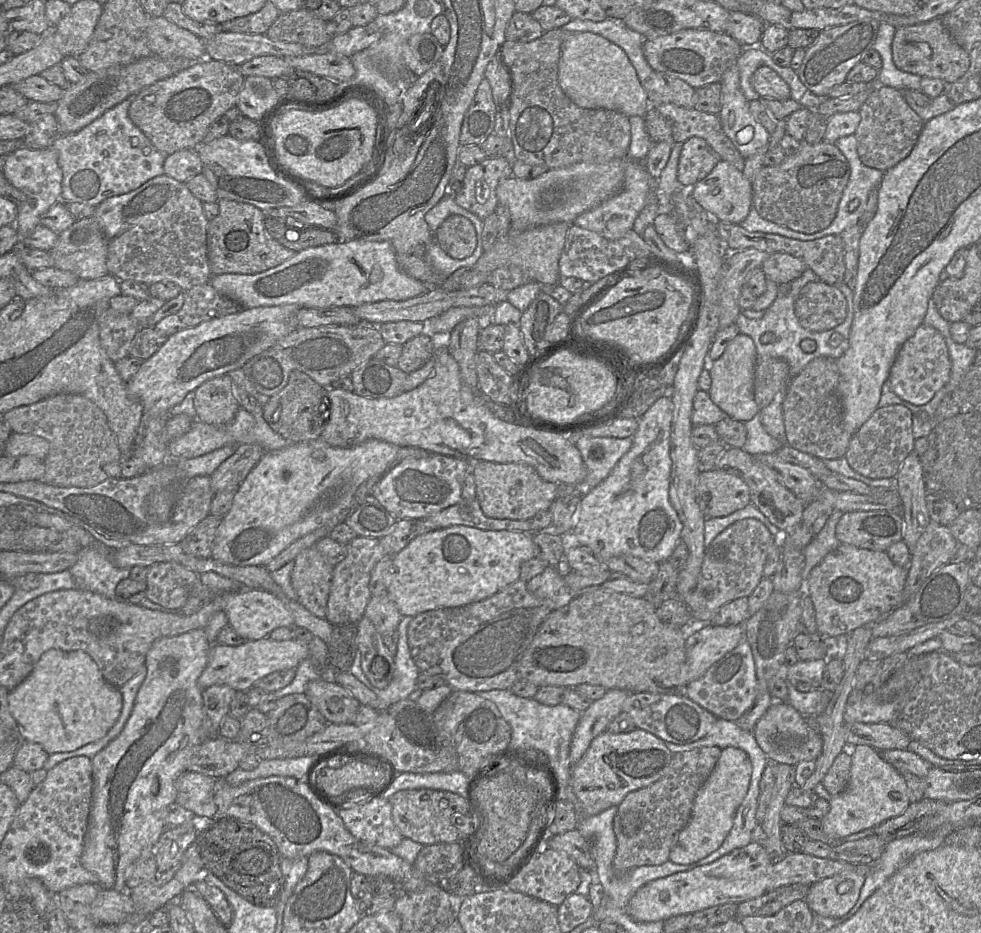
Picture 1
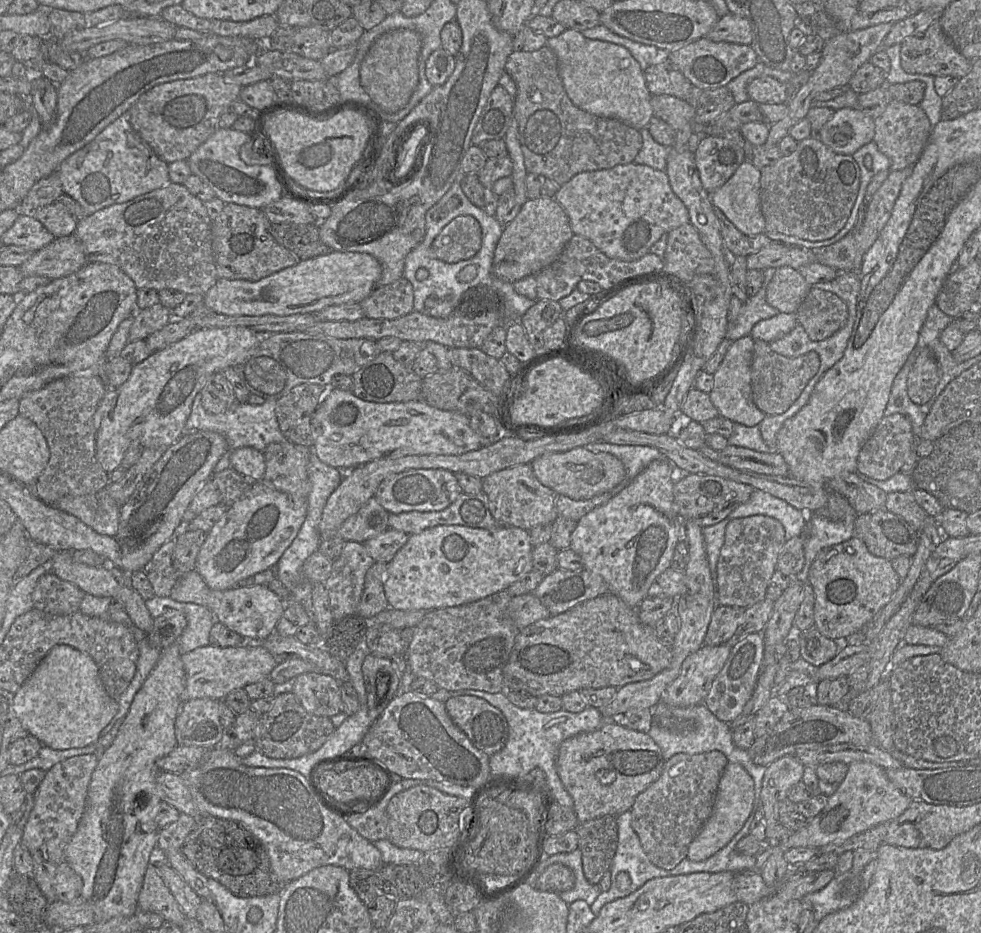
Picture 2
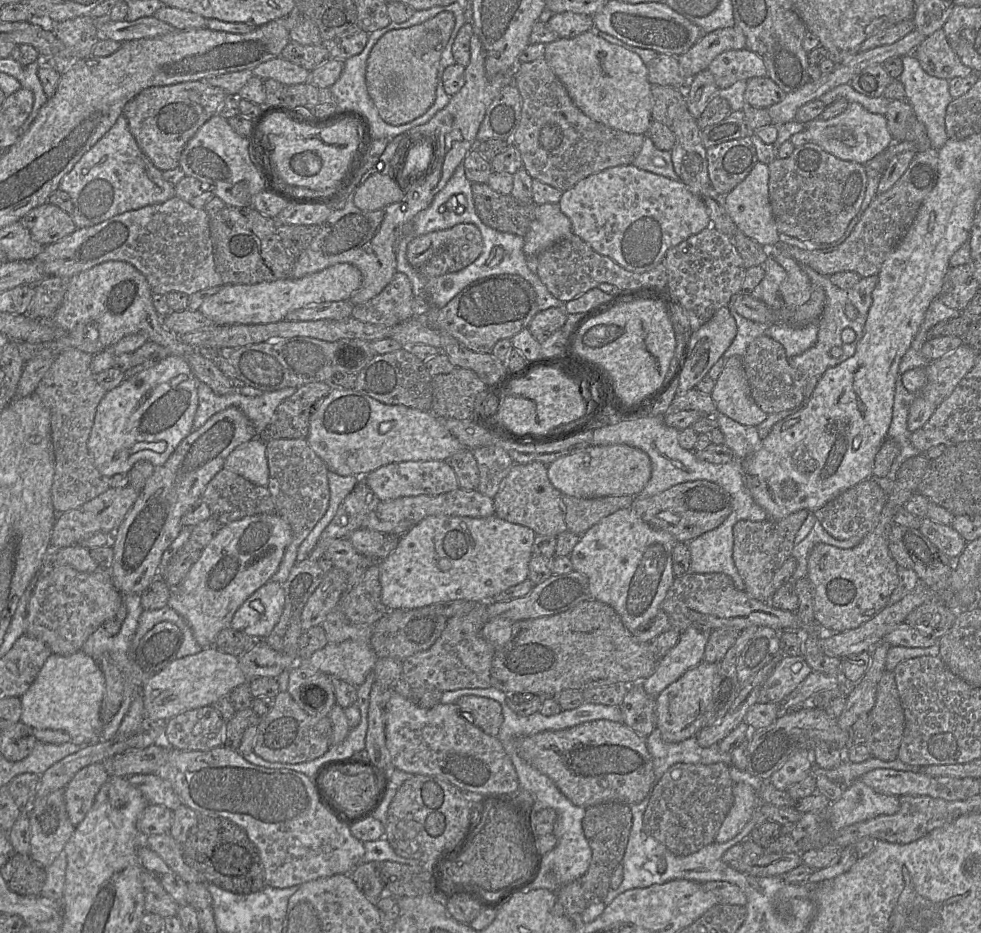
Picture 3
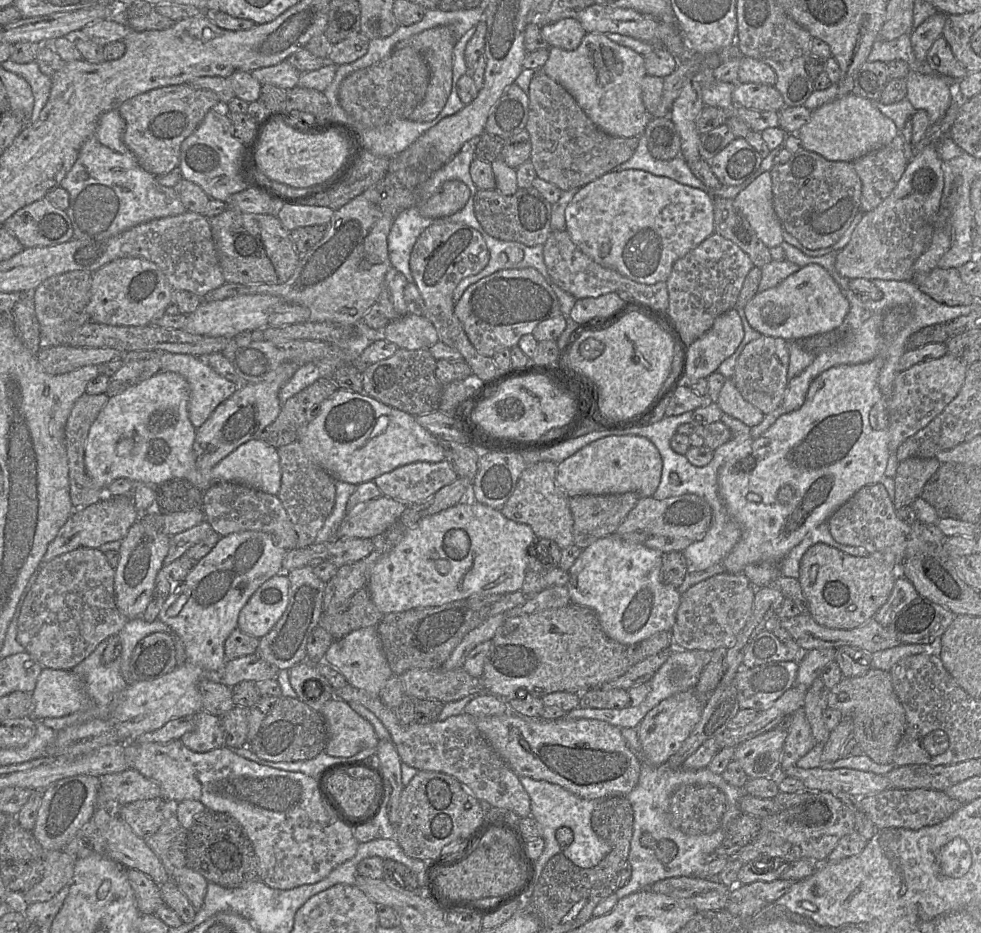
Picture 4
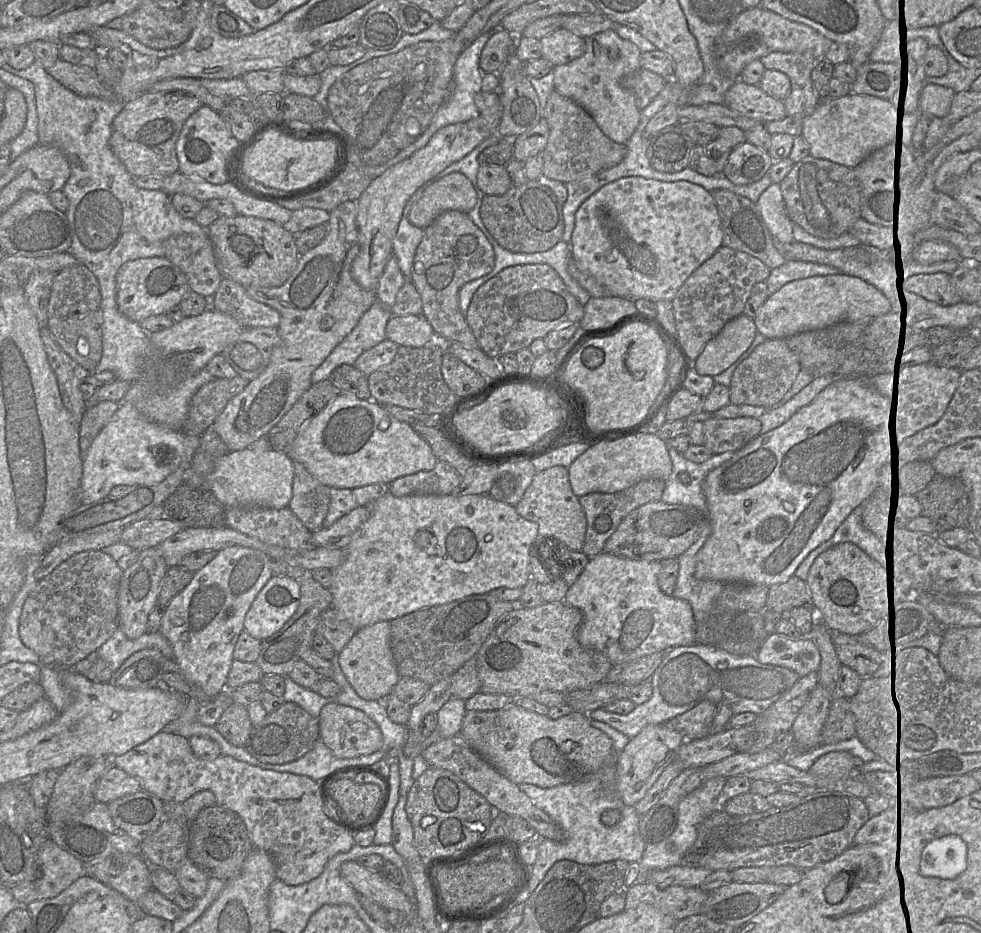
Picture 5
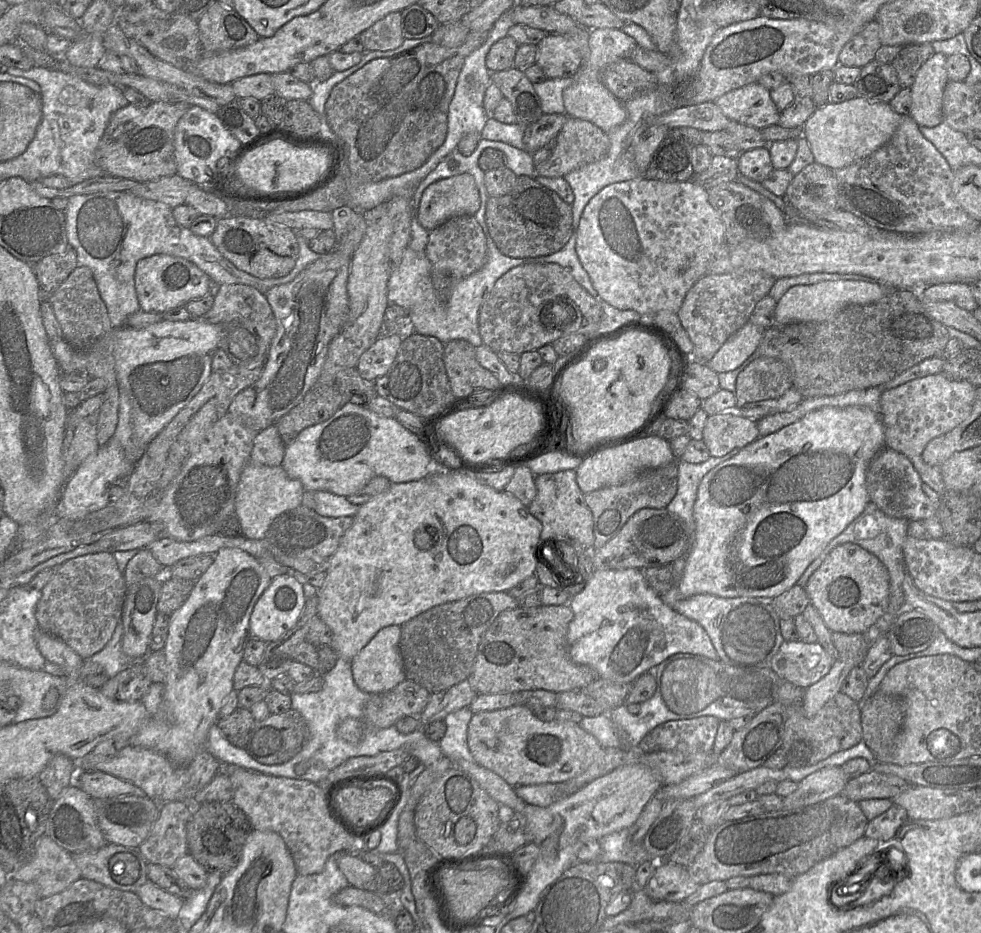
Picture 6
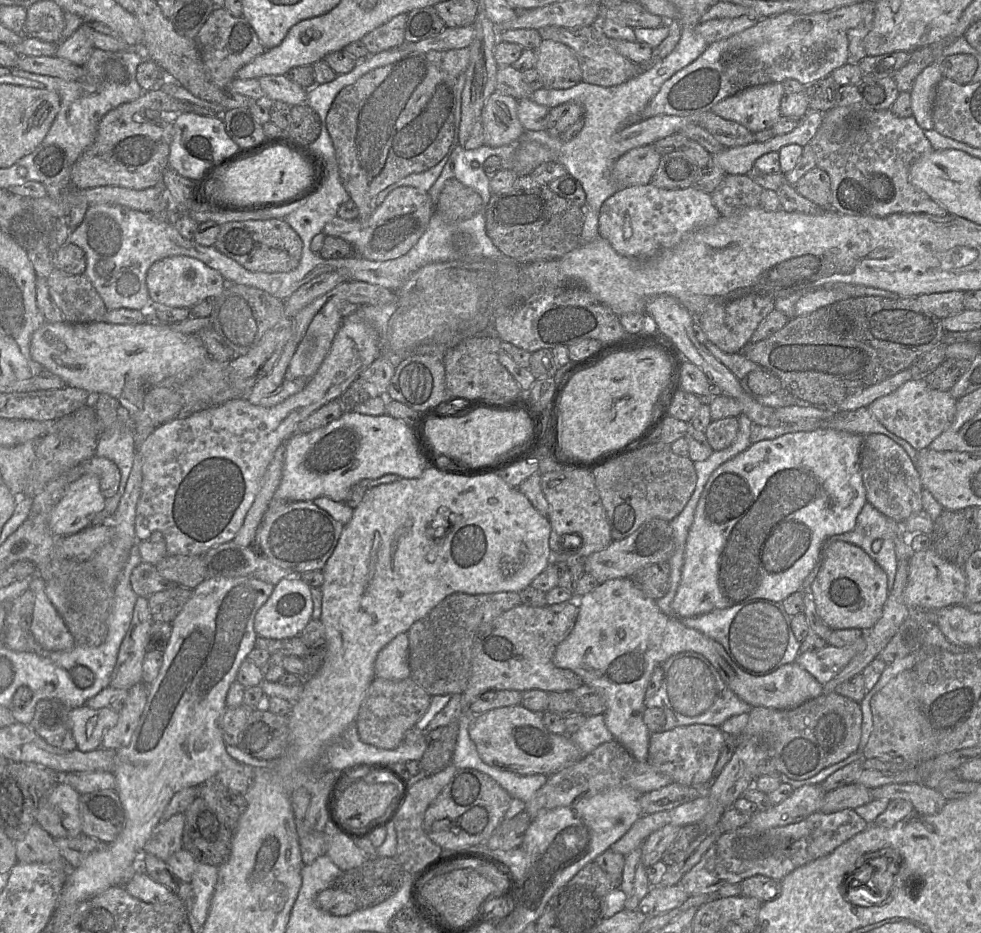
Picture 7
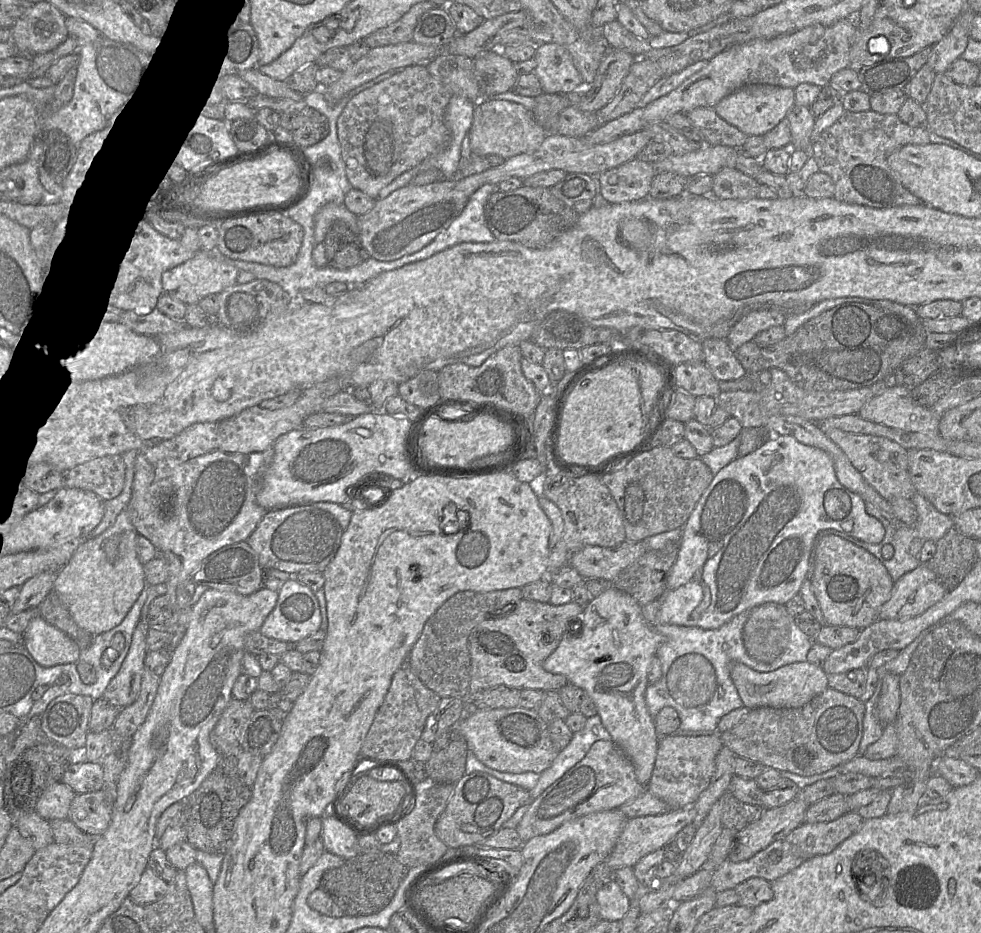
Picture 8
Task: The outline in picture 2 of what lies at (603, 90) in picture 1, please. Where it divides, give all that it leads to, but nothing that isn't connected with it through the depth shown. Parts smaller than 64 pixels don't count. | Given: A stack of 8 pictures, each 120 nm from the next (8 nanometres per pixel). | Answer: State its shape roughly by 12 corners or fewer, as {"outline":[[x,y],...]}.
{"outline":[[573,29],[549,38],[581,110],[636,130],[654,116],[623,46]]}

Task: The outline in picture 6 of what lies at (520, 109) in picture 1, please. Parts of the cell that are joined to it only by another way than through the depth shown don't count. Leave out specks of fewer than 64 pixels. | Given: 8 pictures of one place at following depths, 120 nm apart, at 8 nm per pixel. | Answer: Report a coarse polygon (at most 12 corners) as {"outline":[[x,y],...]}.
{"outline":[[566,115],[535,175],[564,177],[604,158],[607,134]]}

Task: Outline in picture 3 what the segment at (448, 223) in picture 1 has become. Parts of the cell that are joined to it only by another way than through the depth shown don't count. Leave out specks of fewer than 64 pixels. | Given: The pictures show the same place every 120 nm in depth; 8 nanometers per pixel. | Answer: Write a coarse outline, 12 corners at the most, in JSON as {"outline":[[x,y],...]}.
{"outline":[[471,223],[415,237],[407,258],[425,279],[457,272],[483,250]]}

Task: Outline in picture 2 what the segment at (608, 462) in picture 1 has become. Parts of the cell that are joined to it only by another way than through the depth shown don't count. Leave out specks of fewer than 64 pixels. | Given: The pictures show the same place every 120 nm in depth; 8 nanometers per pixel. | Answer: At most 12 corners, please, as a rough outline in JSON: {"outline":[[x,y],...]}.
{"outline":[[596,442],[585,447],[620,459],[627,480],[666,459],[649,446]]}

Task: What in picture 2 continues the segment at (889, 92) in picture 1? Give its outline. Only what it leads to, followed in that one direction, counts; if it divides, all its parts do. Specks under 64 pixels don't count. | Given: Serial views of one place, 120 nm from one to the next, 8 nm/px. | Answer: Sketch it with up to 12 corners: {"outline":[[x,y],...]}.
{"outline":[[893,99],[873,142],[890,170],[912,167],[932,131],[919,105]]}

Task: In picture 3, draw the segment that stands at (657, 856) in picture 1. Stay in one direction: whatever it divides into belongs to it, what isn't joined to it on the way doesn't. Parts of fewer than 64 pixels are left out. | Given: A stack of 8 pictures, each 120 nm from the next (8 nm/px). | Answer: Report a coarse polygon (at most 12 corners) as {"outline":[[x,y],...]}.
{"outline":[[677,763],[643,829],[676,856],[712,843],[733,805],[730,765]]}

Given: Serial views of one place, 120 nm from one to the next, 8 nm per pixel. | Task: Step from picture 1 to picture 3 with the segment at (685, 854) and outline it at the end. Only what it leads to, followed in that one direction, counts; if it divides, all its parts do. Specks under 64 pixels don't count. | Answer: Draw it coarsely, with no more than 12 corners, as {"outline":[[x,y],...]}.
{"outline":[[733,783],[733,805],[715,842],[736,837],[748,823],[759,796],[748,784]]}

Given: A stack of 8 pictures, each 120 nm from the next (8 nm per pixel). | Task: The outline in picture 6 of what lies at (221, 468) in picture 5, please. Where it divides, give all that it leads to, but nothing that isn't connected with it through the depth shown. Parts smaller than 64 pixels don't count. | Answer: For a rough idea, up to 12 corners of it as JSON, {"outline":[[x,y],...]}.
{"outline":[[248,462],[234,509],[242,535],[264,539],[301,505],[282,466]]}

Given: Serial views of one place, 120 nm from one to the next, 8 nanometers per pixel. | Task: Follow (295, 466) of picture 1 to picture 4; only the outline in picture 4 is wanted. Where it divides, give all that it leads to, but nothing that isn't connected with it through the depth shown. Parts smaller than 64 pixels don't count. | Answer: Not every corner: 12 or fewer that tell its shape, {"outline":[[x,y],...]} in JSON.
{"outline":[[272,535],[223,536],[158,617],[188,662],[221,673],[225,641],[283,572]]}

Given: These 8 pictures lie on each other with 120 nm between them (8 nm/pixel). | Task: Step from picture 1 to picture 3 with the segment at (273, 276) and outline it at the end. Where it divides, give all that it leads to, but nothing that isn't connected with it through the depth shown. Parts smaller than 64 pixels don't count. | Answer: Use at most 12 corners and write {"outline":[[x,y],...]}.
{"outline":[[339,263],[300,279],[223,285],[200,307],[216,325],[284,320],[349,300],[362,274]]}

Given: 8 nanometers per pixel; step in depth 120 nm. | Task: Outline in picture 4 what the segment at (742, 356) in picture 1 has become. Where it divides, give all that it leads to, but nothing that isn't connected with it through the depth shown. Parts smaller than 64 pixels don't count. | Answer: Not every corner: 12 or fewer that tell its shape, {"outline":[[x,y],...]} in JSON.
{"outline":[[732,378],[716,403],[724,414],[750,428],[765,416],[743,398]]}

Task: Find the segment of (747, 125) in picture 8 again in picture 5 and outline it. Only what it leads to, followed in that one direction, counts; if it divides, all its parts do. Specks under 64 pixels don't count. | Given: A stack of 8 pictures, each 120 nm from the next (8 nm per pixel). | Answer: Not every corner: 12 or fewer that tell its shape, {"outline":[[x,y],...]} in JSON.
{"outline":[[736,81],[723,104],[761,123],[786,117],[783,101]]}

